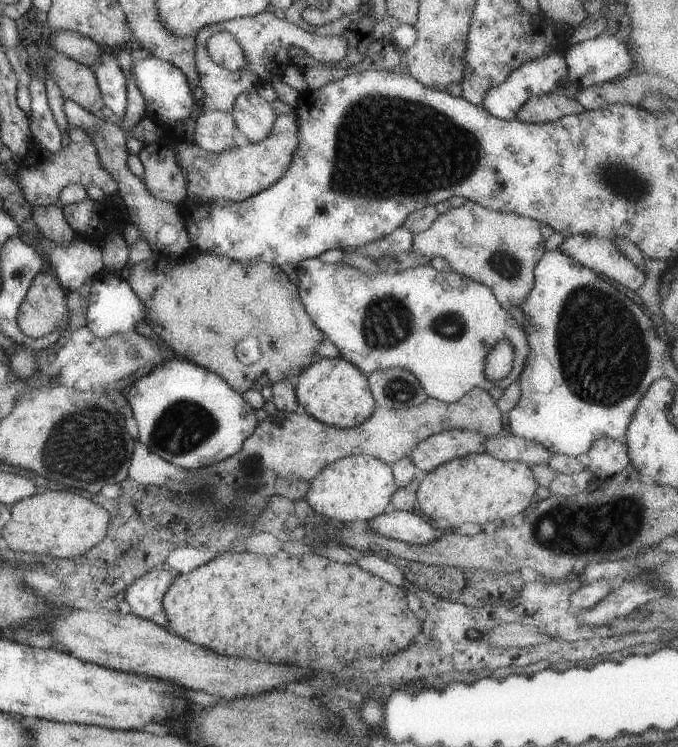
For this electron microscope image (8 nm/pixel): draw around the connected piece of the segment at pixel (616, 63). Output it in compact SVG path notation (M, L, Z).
M608 32L567 47L563 50L563 53L567 69L566 80L579 89L612 81L632 73L632 58L627 45L625 46L623 42L620 42L613 34Z

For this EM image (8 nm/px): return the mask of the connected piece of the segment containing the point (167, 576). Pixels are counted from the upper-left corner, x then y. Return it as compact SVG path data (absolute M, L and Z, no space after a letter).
M160 566L149 569L137 578L127 579L124 601L129 604L129 613L150 620L157 626L167 627L162 598L171 581L171 573Z

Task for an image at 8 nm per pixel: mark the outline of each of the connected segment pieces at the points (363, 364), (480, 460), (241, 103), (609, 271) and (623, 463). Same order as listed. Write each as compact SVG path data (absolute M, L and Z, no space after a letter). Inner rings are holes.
M319 257L298 262L290 275L296 283L301 302L320 330L339 350L340 358L354 364L364 375L379 369L399 367L411 372L429 397L441 403L454 403L473 387L487 391L493 386L504 388L517 380L530 351L525 331L503 308L486 286L466 279L453 271L437 271L431 266L410 264L396 270L371 274L350 267L344 262L324 263ZM506 339L514 350L509 372L496 381L490 381L484 373L486 356L493 345Z
M471 453L463 458L454 458L436 466L423 474L418 489L416 501L419 510L434 524L451 525L453 530L459 525L473 524L475 527L493 522L500 525L505 519L519 512L525 513L534 503L534 492L538 484L532 475L530 466L519 461L502 461L487 453Z
M255 89L239 93L229 111L236 128L243 133L249 143L263 140L272 129L277 118L271 103L265 101Z
M569 235L558 249L596 275L601 274L603 278L613 280L629 290L635 291L643 284L644 272L636 268L609 239L598 239L591 235Z
M601 437L593 440L586 452L589 464L586 466L593 477L606 479L620 473L630 464L626 444L623 440Z

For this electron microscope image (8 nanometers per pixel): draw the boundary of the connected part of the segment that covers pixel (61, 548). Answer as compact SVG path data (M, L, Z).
M41 490L10 506L9 520L3 525L1 546L20 553L49 555L58 559L76 557L97 544L105 535L109 513L84 494Z

